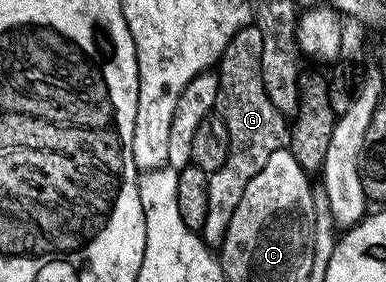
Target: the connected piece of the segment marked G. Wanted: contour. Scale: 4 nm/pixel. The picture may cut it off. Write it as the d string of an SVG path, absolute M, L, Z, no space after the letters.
M258 24L246 25L237 31L237 35L233 35L233 39L229 39L223 56L217 62L219 79L217 113L223 118L225 127L229 131L229 155L225 163L221 163L221 167L217 167L217 171L207 178L209 212L205 214L201 236L211 247L223 244L229 219L233 217L237 203L241 203L241 195L245 193L245 187L249 187L249 179L257 175L257 171L265 167L269 155L273 155L273 151L284 148L288 140L288 122L284 114L279 113L277 107L273 107L273 103L269 101L269 95L259 74L262 46L263 36Z

